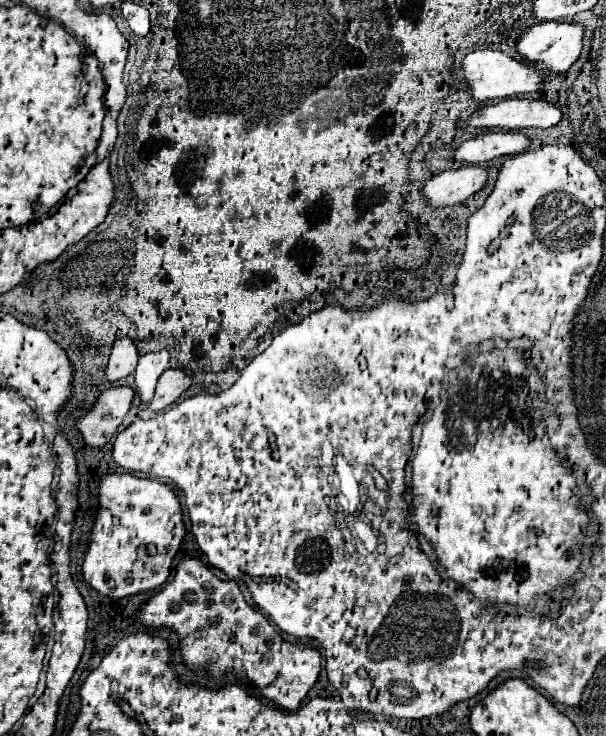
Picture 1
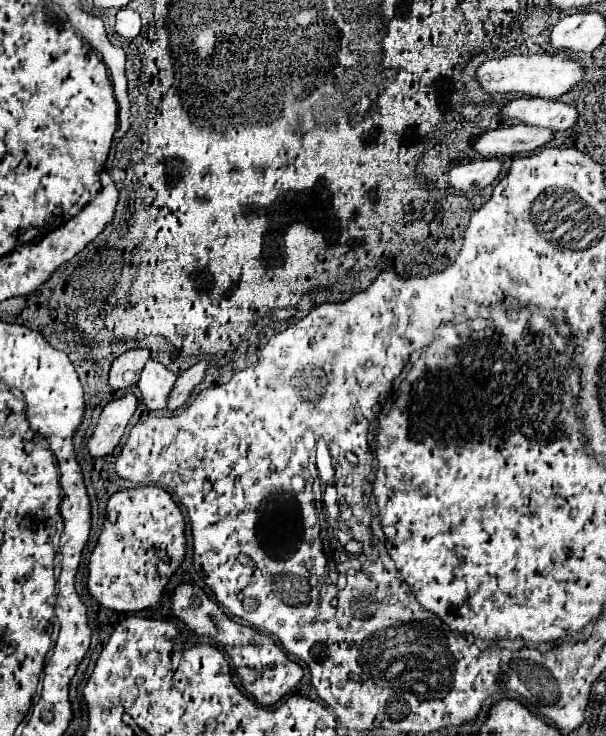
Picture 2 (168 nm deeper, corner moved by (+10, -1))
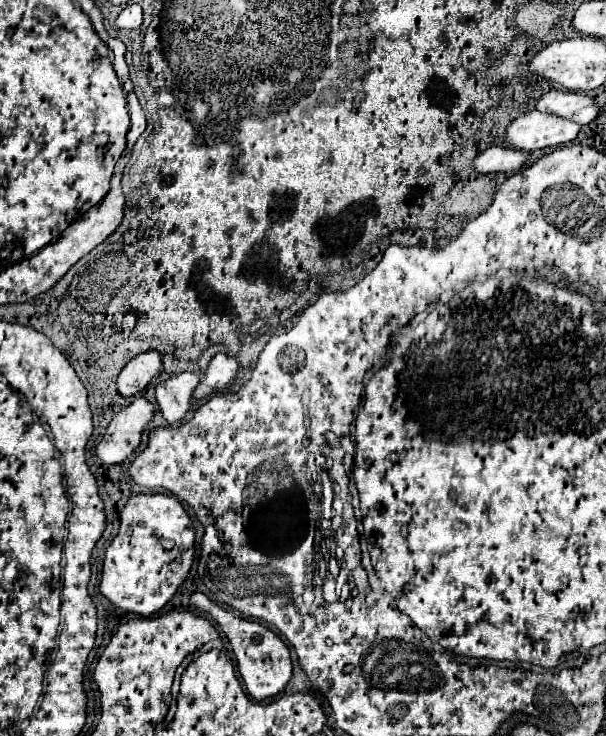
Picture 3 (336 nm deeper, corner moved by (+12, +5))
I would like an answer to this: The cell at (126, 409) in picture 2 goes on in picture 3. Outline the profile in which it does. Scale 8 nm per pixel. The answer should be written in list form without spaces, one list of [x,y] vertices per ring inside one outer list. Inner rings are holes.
[[[142,395],[136,397],[132,405],[120,409],[96,447],[100,461],[106,465],[120,465],[130,459],[140,447],[142,433],[148,429],[154,413],[154,407]]]

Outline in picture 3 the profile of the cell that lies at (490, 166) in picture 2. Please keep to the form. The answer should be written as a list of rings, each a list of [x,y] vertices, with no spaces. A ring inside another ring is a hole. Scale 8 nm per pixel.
[[[490,147],[484,153],[480,153],[472,165],[478,173],[516,173],[520,171],[528,159],[530,159],[530,151],[522,151],[522,149],[512,149],[512,147]]]

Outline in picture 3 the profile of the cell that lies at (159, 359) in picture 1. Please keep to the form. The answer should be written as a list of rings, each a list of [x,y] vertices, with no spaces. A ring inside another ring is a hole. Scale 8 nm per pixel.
[[[180,373],[156,383],[156,401],[164,419],[174,425],[184,421],[190,405],[192,405],[192,389],[200,381],[194,373]]]

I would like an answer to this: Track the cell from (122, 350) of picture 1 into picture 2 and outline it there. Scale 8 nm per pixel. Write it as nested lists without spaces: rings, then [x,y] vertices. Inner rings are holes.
[[[130,349],[116,357],[110,365],[110,387],[114,391],[134,387],[148,357],[150,357],[148,349]]]

